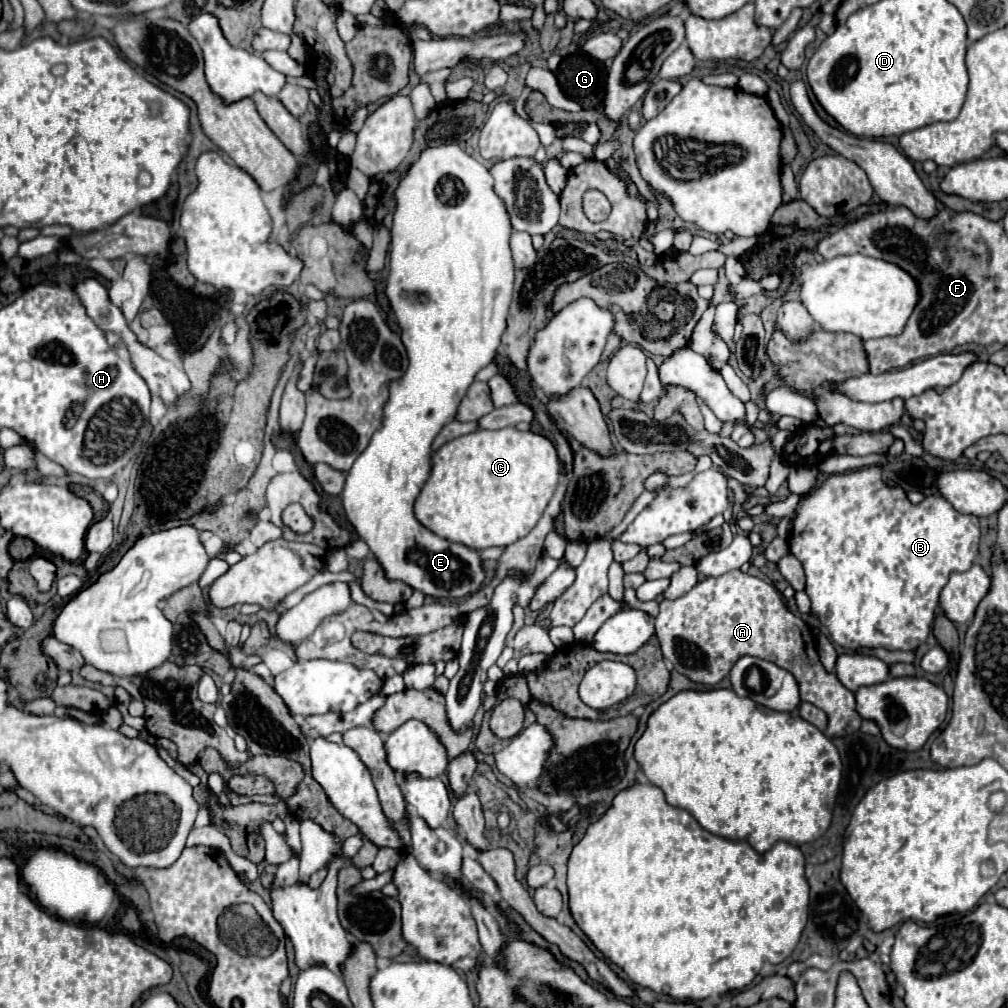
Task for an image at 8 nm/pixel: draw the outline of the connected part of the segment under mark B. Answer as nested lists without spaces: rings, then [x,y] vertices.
[[[865,467],[865,469],[843,473],[843,475],[831,475],[821,487],[813,489],[811,495],[801,497],[801,501],[797,505],[797,519],[793,521],[793,531],[789,535],[789,551],[803,565],[803,571],[807,577],[805,593],[811,599],[811,615],[827,627],[835,645],[839,645],[847,651],[855,651],[859,647],[867,647],[867,649],[885,647],[889,651],[915,651],[931,633],[931,623],[933,623],[935,611],[939,607],[939,593],[947,585],[949,575],[971,569],[973,559],[979,553],[979,539],[981,539],[981,531],[979,531],[977,517],[957,513],[953,509],[953,505],[949,505],[949,501],[945,501],[943,497],[925,497],[925,501],[921,501],[919,505],[913,505],[900,486],[887,487],[883,483],[879,467]]]

